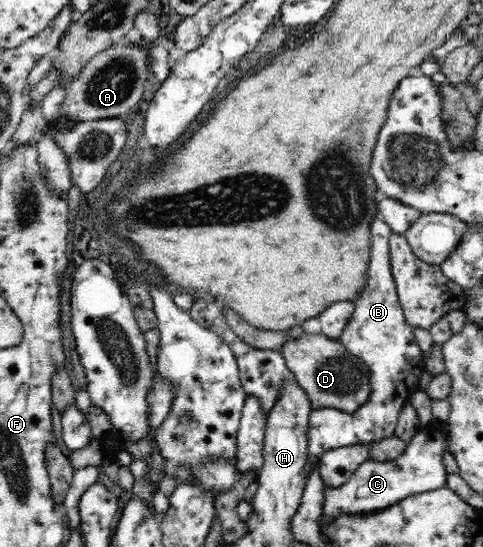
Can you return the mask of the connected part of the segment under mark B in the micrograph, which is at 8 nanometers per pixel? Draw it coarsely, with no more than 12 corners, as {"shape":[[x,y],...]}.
{"shape":[[370,223],[368,283],[338,338],[369,371],[350,413],[310,410],[326,451],[394,436],[426,371],[398,301],[390,226]]}

